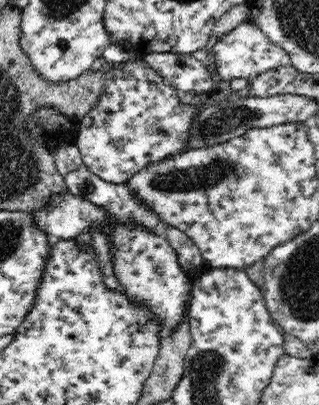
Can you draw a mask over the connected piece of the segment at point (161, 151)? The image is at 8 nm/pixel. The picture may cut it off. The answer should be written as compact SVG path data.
M138 55L129 61L116 64L106 73L99 98L79 121L76 144L88 171L108 182L124 184L148 164L180 154L180 151L186 149L190 141L192 121L200 108L197 105L180 102L175 87L164 83L162 79L154 69L151 69L150 64Z

